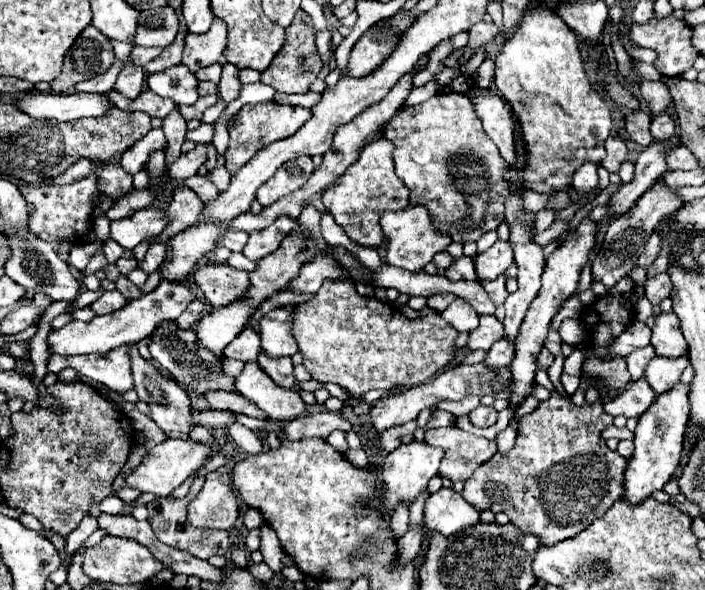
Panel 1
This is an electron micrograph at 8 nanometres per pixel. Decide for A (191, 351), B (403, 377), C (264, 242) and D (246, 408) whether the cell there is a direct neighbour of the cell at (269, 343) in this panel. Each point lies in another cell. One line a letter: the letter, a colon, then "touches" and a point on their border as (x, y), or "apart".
A: apart
B: touches (292, 329)
C: apart
D: apart

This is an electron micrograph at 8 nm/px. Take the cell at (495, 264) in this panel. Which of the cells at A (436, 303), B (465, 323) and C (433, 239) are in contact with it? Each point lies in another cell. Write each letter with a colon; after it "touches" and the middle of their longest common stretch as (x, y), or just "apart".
A: apart
B: apart
C: apart

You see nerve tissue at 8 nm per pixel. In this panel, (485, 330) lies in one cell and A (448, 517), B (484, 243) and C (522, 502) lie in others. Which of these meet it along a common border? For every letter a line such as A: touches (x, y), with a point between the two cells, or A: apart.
A: apart
B: apart
C: apart

